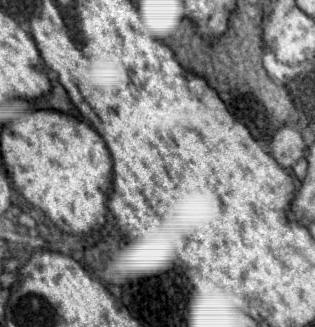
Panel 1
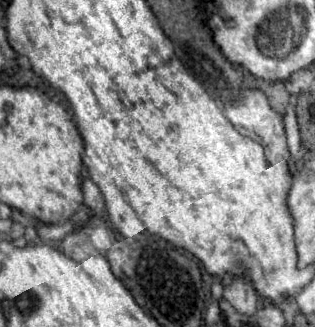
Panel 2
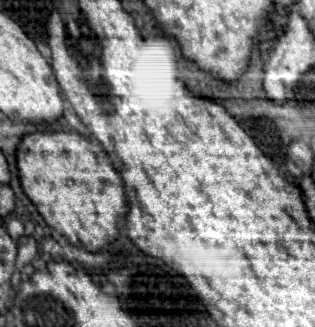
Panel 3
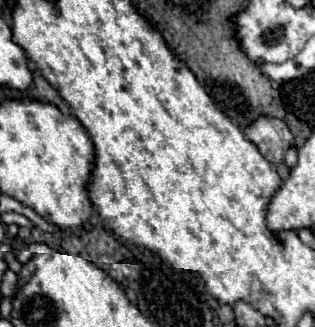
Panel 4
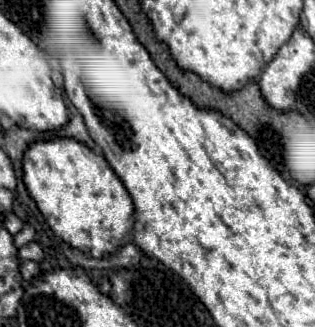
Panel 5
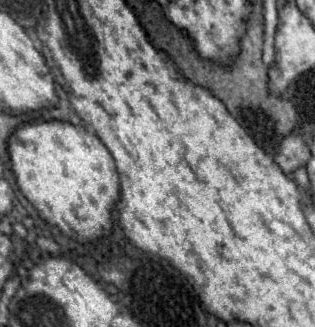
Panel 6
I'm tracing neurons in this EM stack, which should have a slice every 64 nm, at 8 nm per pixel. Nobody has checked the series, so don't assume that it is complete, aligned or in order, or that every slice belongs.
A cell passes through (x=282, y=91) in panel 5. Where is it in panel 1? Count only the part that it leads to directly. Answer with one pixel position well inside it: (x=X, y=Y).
(x=295, y=38)

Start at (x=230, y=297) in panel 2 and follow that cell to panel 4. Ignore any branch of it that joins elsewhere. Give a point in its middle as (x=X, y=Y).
(x=249, y=320)

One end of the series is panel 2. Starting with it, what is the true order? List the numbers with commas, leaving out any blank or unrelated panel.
2, 4, 1, 6, 3, 5

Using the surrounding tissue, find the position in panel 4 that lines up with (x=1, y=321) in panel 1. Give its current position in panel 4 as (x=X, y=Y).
(x=12, y=322)

